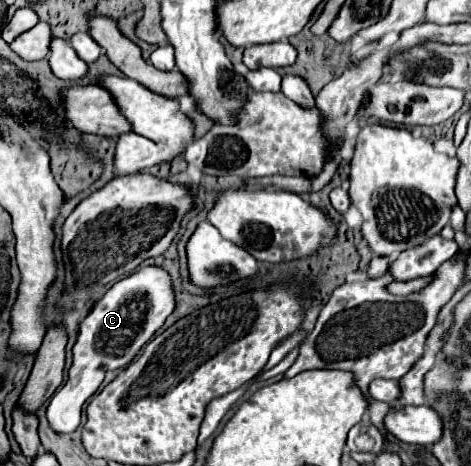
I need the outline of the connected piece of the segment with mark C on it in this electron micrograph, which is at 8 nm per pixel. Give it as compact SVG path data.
M145 266L113 284L81 324L77 344L73 346L73 366L69 368L69 378L53 394L47 406L47 420L51 430L55 430L57 434L75 432L81 422L81 408L87 398L93 396L101 386L101 382L105 380L105 372L125 368L137 356L143 344L147 344L163 326L173 310L173 280L169 272L159 266Z

